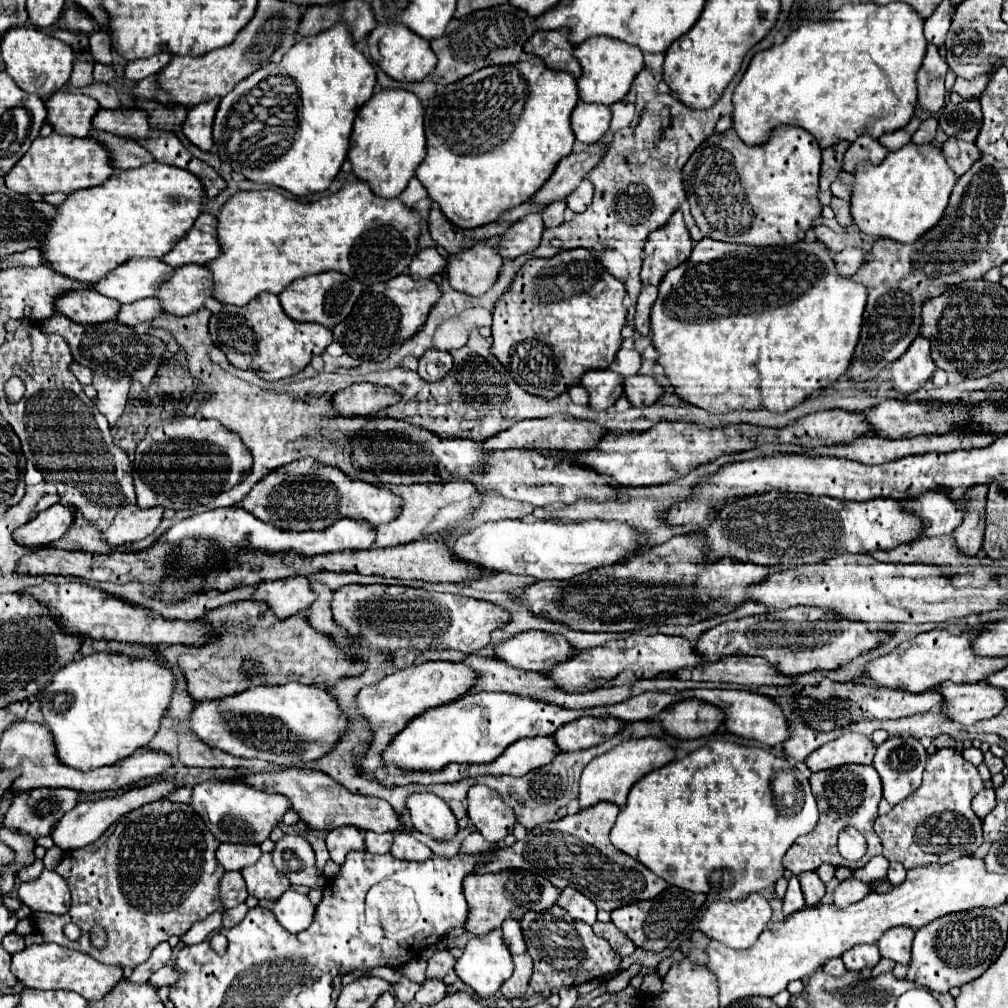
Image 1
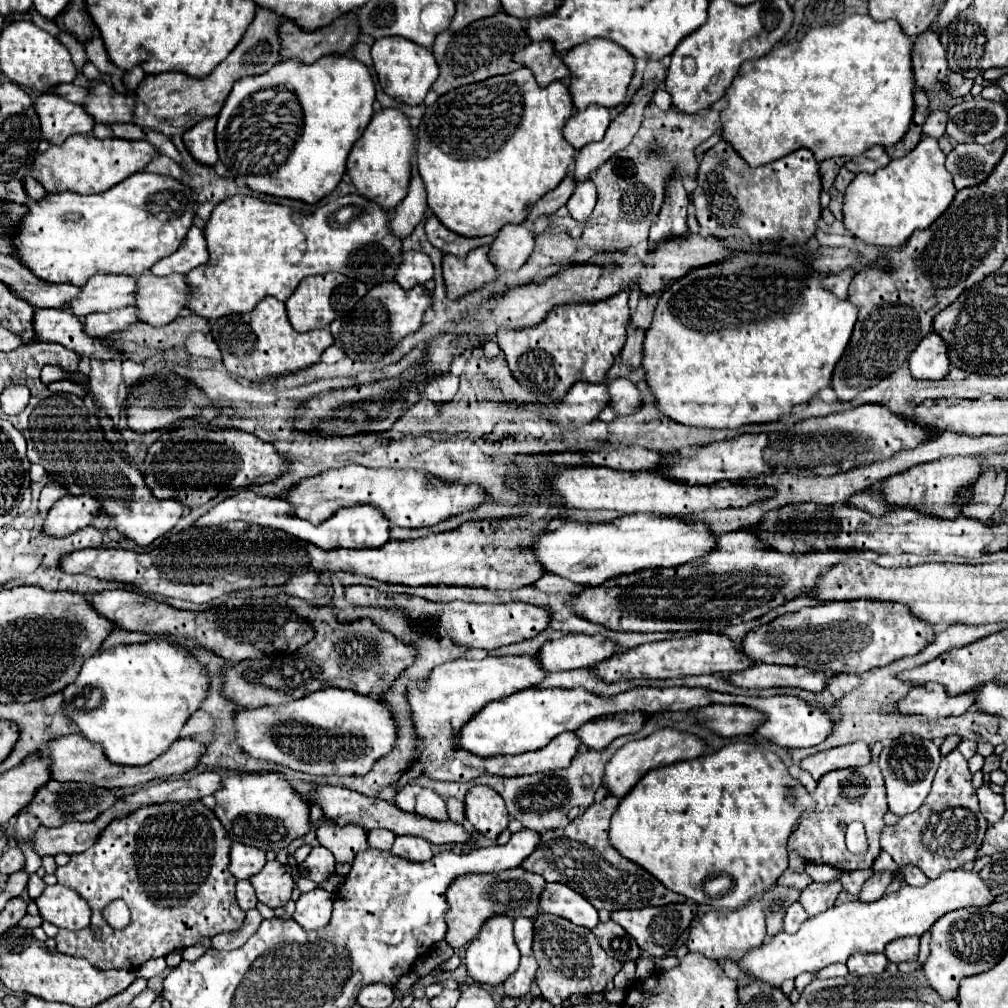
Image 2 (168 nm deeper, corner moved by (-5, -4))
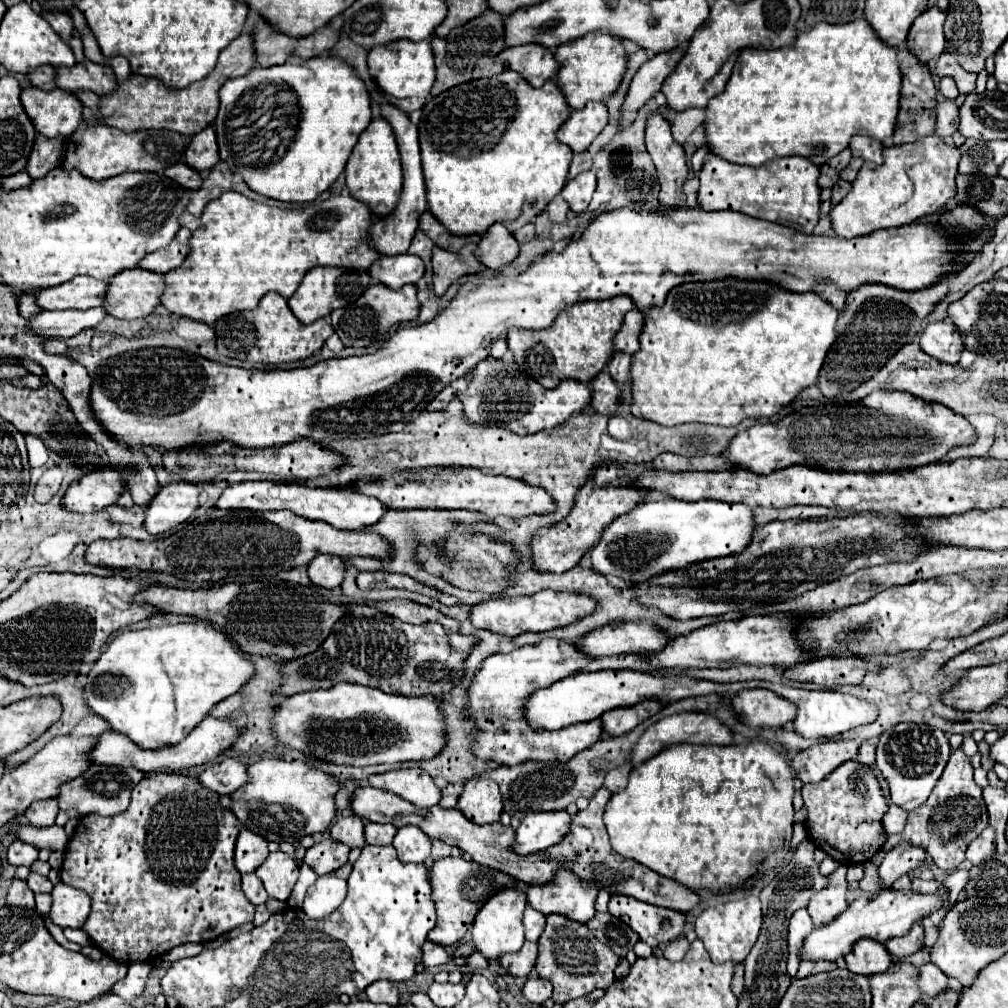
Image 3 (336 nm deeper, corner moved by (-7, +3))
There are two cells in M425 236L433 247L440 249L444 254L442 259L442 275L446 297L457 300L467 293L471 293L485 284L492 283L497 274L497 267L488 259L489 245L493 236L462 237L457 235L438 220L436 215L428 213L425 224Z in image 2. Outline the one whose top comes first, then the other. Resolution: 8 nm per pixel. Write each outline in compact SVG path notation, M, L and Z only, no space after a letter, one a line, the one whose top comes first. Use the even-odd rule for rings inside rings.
M428 213L426 217L424 228L425 236L430 241L430 244L436 249L440 249L444 255L449 254L460 258L467 257L471 249L489 246L493 241L493 236L470 238L457 235L457 233L446 228L438 220L438 217L431 213Z
M481 246L463 258L443 255L442 275L448 299L457 300L493 282L498 270L490 263L488 252L489 246Z

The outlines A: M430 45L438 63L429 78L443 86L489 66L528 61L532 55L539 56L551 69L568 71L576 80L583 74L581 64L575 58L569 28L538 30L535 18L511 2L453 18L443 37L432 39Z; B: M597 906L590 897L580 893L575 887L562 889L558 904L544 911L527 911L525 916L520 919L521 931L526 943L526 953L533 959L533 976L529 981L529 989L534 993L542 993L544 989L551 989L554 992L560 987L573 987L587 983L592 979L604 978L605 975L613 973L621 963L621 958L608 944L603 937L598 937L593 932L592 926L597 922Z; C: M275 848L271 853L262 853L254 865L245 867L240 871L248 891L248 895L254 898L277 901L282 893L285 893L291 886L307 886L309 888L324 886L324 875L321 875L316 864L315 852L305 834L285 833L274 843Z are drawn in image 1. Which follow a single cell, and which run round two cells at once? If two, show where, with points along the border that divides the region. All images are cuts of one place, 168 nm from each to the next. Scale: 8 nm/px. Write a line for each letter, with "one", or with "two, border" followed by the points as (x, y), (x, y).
A: two, border (537, 29), (522, 46), (527, 52), (532, 54)
B: two, border (558, 903), (571, 917), (582, 920), (591, 926)
C: two, border (270, 853), (272, 864), (291, 885)

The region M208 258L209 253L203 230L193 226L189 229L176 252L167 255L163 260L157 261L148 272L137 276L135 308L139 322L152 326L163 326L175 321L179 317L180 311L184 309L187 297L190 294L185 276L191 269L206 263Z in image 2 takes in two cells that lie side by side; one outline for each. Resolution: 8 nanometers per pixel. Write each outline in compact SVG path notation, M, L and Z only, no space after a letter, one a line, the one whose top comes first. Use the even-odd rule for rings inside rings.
M193 226L184 237L180 248L164 257L163 260L157 261L149 271L156 276L174 273L186 276L191 269L206 263L208 258L209 253L203 230Z
M150 271L142 273L137 276L135 291L139 322L163 326L175 321L184 309L189 294L190 288L184 275L156 276Z

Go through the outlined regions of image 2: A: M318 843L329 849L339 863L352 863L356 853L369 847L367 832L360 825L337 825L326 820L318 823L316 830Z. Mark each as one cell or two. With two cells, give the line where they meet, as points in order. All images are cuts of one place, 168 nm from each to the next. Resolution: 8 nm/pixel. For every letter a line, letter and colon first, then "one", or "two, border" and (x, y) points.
A: one

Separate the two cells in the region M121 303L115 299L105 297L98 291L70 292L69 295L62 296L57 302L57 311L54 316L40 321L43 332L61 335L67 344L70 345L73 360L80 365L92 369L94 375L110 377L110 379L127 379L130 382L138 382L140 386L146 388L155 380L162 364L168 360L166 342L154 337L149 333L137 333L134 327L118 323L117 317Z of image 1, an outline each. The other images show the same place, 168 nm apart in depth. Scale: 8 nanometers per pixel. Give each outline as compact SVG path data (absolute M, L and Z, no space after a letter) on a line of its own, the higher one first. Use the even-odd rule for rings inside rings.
M98 291L70 292L57 302L57 312L81 325L115 321L121 303Z
M56 311L54 316L40 321L40 326L45 333L61 335L70 345L73 360L92 369L94 375L127 379L131 383L138 382L144 388L151 385L162 364L169 358L166 342L149 333L137 333L134 327L117 320L81 325Z

